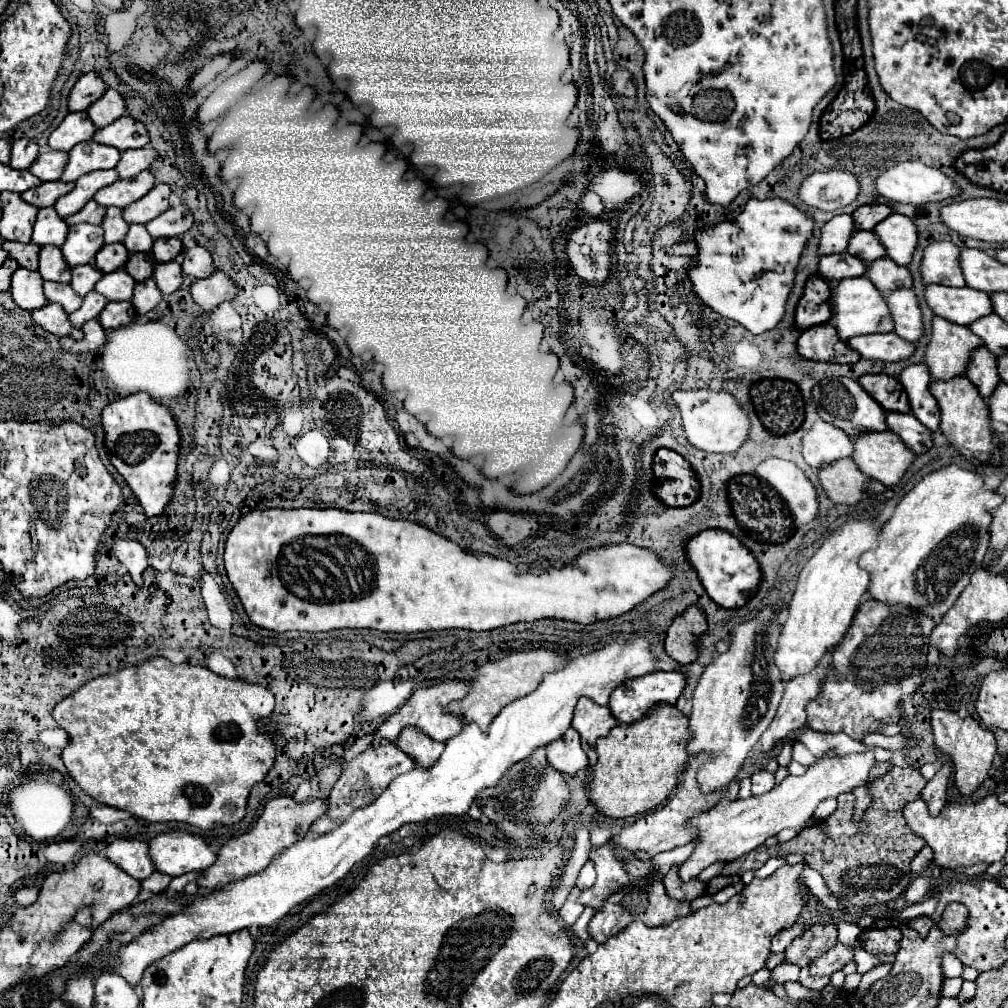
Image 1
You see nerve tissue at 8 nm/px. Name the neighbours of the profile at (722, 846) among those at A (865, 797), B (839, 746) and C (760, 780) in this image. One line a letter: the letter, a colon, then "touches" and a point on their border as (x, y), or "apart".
A: touches (858, 787)
B: touches (843, 754)
C: touches (764, 793)

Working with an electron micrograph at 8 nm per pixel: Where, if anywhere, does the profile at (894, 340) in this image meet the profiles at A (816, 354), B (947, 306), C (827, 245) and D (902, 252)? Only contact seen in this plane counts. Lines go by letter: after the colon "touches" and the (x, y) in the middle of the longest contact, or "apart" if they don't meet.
A: touches (854, 349)
B: apart
C: apart
D: apart

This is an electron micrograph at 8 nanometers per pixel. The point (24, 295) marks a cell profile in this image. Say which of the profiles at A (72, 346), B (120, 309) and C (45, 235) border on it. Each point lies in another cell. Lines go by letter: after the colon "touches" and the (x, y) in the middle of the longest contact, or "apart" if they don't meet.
A: apart
B: apart
C: apart

